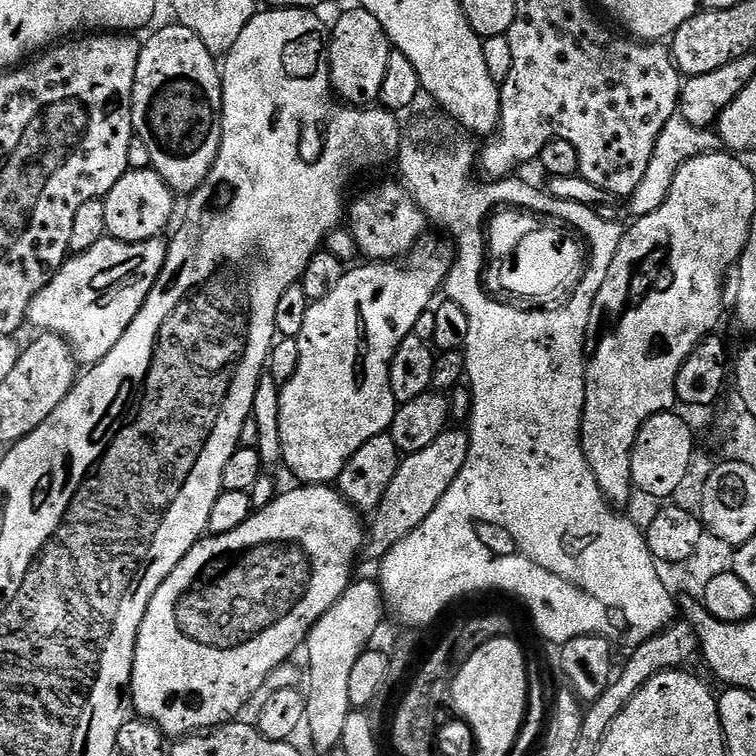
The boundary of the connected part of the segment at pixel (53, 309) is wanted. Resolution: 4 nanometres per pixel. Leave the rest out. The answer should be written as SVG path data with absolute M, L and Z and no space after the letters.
M111 238L94 242L90 250L65 260L58 274L30 302L27 323L41 333L64 337L81 365L97 364L118 346L118 338L142 310L167 257L168 240L164 238L133 244Z

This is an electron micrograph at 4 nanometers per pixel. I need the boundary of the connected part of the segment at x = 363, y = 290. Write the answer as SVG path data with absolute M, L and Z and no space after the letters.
M428 238L417 244L411 255L403 262L364 262L361 268L356 268L357 266L349 267L345 271L342 282L338 282L338 286L334 286L334 290L330 290L330 294L326 294L326 298L309 303L306 318L302 322L302 330L295 338L298 346L298 366L294 370L293 376L281 387L280 409L278 410L278 426L282 438L282 464L283 467L288 467L300 479L297 481L301 485L331 485L333 482L339 481L346 462L350 462L350 458L354 458L354 454L358 454L358 450L362 450L362 446L366 446L366 442L370 442L370 438L383 436L391 429L392 419L396 417L398 407L394 394L390 390L392 359L402 342L402 338L413 335L416 331L418 318L422 318L422 314L433 307L438 293L444 287L445 278L450 274L454 261L456 261L456 246L451 239L431 240L431 238Z

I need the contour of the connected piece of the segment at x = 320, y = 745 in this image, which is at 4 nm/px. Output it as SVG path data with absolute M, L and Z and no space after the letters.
M375 579L359 580L349 584L348 589L342 594L342 598L338 598L338 602L334 606L330 606L330 610L326 610L326 614L322 614L322 618L318 618L318 622L310 630L306 641L306 653L308 652L306 684L308 680L308 688L306 687L304 723L306 733L308 732L309 738L312 739L313 746L320 752L337 751L340 748L346 718L354 710L349 697L350 670L353 669L354 662L358 660L359 656L373 643L371 640L375 638L376 631L380 628L380 619L386 616L384 598L380 594L379 583Z

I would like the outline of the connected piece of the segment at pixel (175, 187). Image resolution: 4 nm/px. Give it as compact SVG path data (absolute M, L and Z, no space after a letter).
M170 22L165 28L158 29L148 41L145 39L141 43L132 95L132 130L135 139L146 142L151 171L157 172L177 197L191 196L210 174L220 149L223 113L224 81L217 57L212 56L194 30Z

